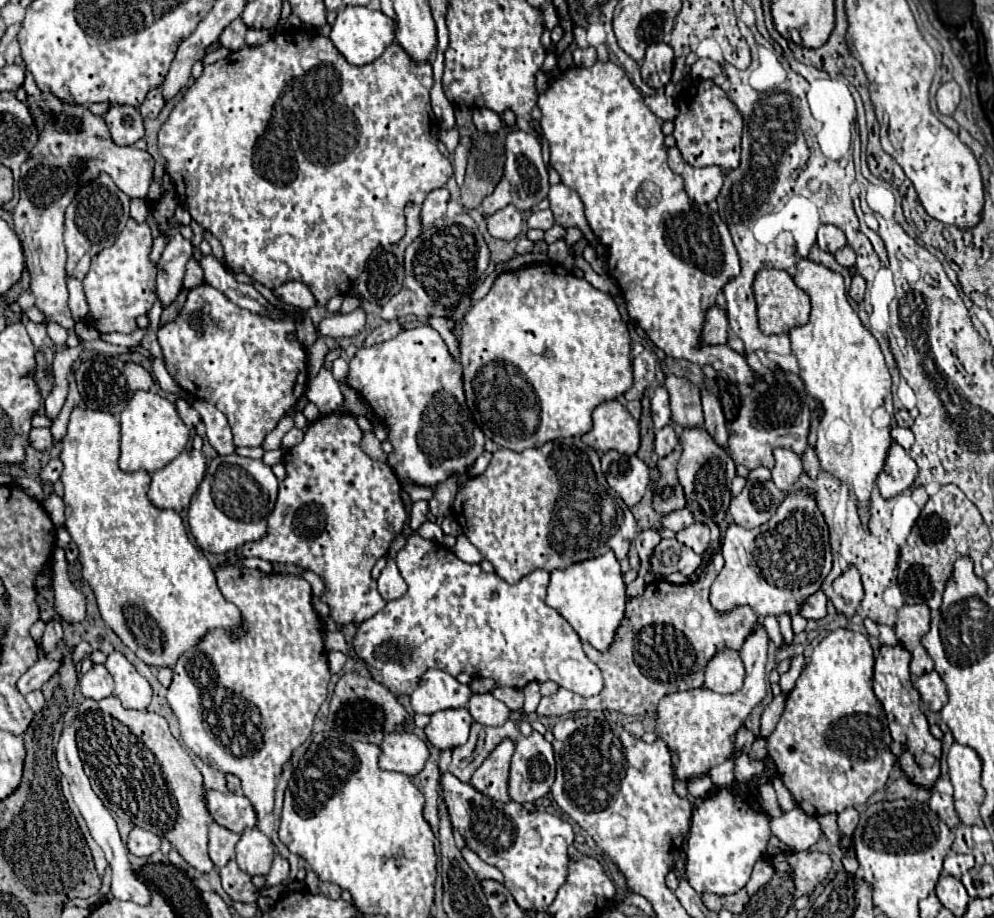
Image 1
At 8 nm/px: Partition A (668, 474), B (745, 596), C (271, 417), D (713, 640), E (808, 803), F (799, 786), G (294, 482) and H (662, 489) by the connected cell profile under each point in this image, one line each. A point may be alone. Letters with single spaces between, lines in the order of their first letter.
A H
B
C
D
E F
G

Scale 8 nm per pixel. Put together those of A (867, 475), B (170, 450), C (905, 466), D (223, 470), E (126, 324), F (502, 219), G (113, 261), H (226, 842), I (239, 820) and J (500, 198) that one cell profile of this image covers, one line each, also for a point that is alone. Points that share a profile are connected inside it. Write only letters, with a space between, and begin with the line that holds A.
A
B
C
D
E G
F
H
I
J

